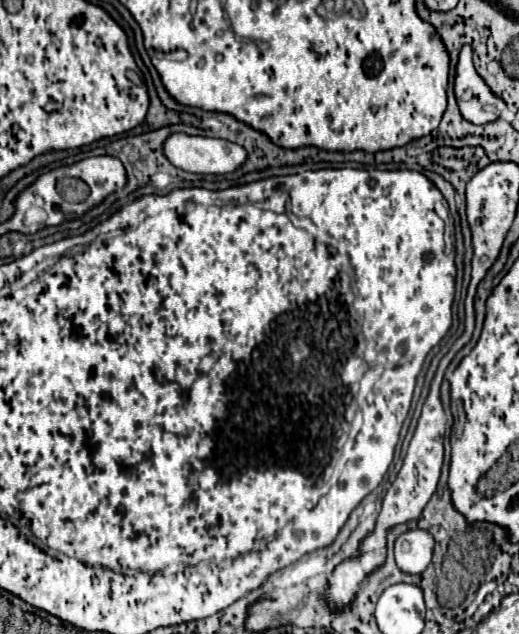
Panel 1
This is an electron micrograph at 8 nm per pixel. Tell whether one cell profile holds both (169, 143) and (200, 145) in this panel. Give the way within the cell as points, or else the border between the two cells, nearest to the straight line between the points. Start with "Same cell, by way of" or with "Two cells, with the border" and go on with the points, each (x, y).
Same cell, by way of (185, 143)

